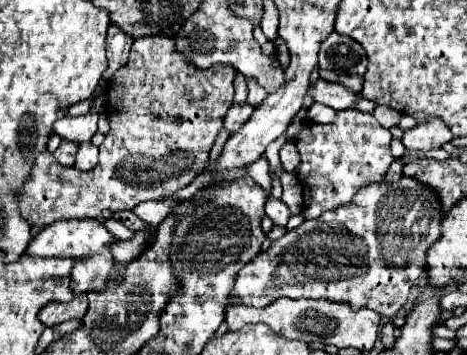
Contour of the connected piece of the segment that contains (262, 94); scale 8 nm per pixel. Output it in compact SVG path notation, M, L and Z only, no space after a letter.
M248 80L248 102L252 104L252 106L260 106L262 104L262 100L266 98L266 90L262 90L262 86L258 86L256 82L250 82Z

